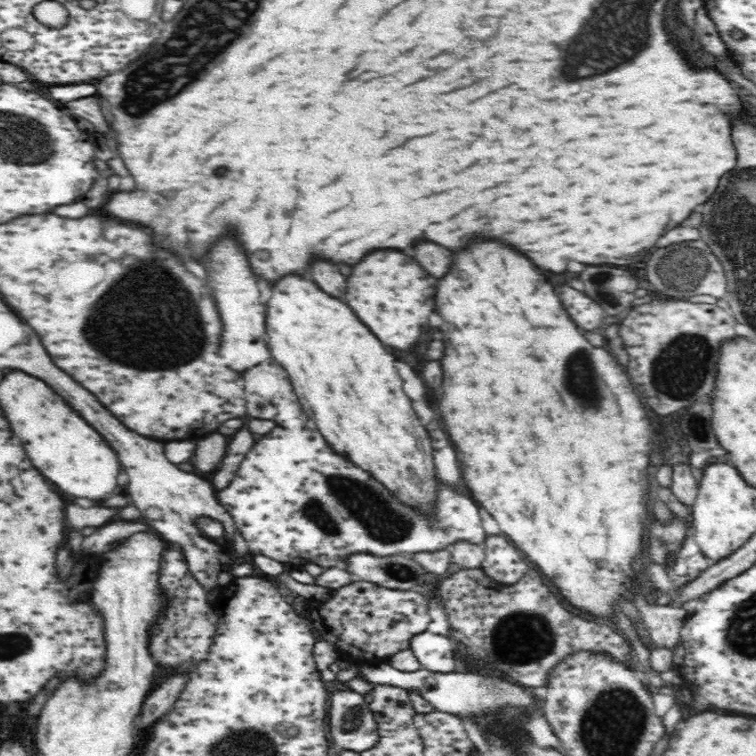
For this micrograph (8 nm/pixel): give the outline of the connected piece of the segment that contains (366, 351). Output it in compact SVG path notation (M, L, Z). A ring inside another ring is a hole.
M288 276L274 290L268 302L266 314L268 326L268 346L274 354L274 360L284 366L290 374L292 386L306 410L334 450L338 454L346 454L354 466L362 470L370 470L382 486L394 490L394 495L400 498L420 513L433 513L435 502L434 478L434 448L426 428L420 424L418 416L410 406L410 398L402 390L402 378L394 366L394 356L380 344L380 340L370 334L370 330L354 316L354 312L342 304L340 300L318 290L316 284Z

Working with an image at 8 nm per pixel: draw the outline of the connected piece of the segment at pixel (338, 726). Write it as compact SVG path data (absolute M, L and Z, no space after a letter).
M338 690L330 696L329 708L332 740L340 748L364 752L378 740L377 721L364 697L356 691Z

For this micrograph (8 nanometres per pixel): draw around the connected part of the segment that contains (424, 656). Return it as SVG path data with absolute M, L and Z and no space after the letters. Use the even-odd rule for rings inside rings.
M427 630L414 636L409 646L422 669L442 674L448 674L457 668L455 648L452 637L432 634Z

